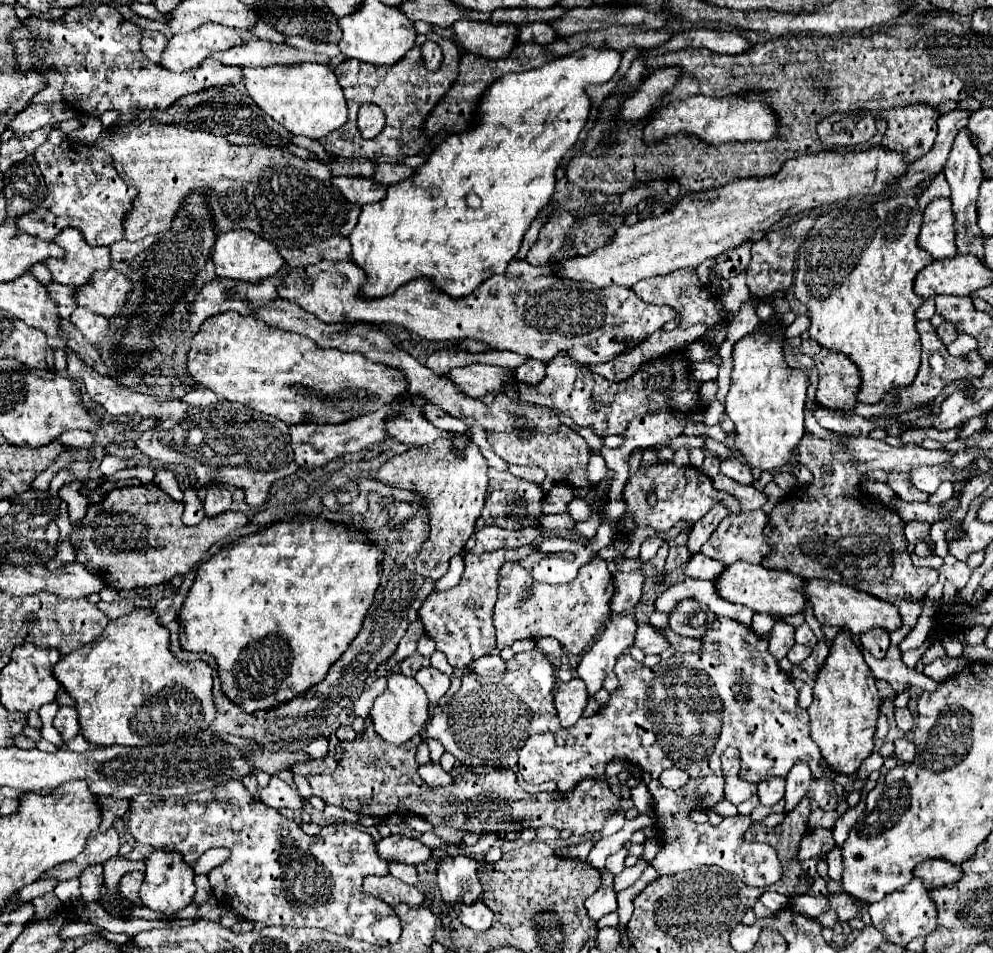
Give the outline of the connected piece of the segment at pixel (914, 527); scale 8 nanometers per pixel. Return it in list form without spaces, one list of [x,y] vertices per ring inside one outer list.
[[[912,520],[904,528],[904,534],[906,534],[906,540],[910,542],[910,546],[914,546],[920,540],[924,540],[924,542],[930,540],[928,532],[930,532],[930,524],[928,522],[920,522],[920,520]]]

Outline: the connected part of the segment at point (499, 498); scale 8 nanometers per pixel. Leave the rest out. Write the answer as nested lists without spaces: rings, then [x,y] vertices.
[[[490,468],[486,504],[484,504],[480,518],[486,526],[492,524],[492,526],[500,526],[500,528],[526,528],[526,526],[530,526],[532,520],[538,518],[538,530],[544,530],[544,526],[540,524],[540,518],[544,516],[544,512],[540,510],[542,500],[544,500],[544,494],[538,484],[516,478],[510,472],[500,472],[500,470]]]

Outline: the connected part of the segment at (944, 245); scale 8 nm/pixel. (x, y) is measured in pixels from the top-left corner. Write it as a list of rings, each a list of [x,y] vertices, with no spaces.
[[[936,198],[928,204],[918,234],[918,246],[926,250],[934,260],[956,256],[954,212],[950,198]]]

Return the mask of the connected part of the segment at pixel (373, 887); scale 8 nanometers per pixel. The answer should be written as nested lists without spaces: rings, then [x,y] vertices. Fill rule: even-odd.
[[[386,874],[386,876],[366,876],[364,878],[366,894],[382,898],[384,902],[406,902],[408,906],[420,906],[424,902],[424,894],[416,886],[408,886],[402,880]]]

